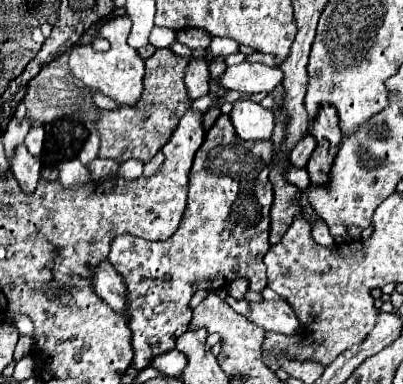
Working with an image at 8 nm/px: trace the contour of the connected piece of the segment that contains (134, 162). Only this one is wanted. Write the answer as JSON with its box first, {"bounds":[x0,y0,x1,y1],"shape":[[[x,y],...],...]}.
{"bounds":[119,159,143,179],"shape":[[[129,159],[119,165],[119,175],[125,179],[137,179],[143,173],[143,163],[139,159]]]}

